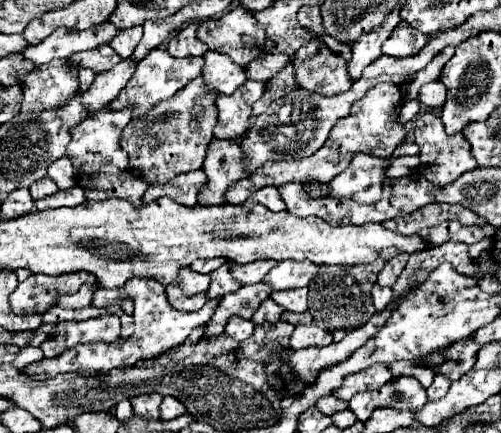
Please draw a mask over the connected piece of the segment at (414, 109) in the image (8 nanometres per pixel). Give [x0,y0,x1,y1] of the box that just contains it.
[399,100,419,124]

